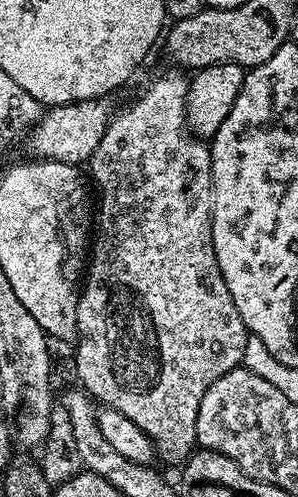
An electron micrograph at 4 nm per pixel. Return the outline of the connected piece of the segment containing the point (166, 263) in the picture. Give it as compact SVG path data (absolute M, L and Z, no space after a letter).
M170 67L167 73L162 73L131 105L126 105L122 110L115 112L110 118L108 127L104 131L104 137L100 139L100 145L96 147L96 151L90 156L88 168L94 176L94 181L98 184L98 193L102 196L102 202L96 205L96 217L98 213L98 234L92 237L92 252L88 257L88 268L84 273L84 284L81 286L78 295L78 306L76 307L76 323L78 324L78 335L76 338L76 346L78 350L72 354L74 368L78 370L78 381L81 388L90 394L95 402L101 403L105 408L120 411L120 415L128 415L128 419L132 419L132 423L136 423L136 427L140 427L140 431L144 431L144 435L148 435L148 439L152 439L154 444L154 452L159 458L163 457L166 461L185 462L191 453L195 452L198 440L196 439L196 415L200 415L200 399L204 399L204 391L208 391L208 387L212 387L212 383L216 383L216 379L220 379L220 375L224 375L228 371L239 368L242 365L242 356L244 355L244 347L246 346L246 338L248 330L246 324L240 319L240 311L236 311L236 303L232 303L232 295L228 295L228 283L224 283L224 279L220 275L220 267L216 263L216 255L214 254L214 244L212 243L212 223L210 222L210 206L212 204L212 190L210 187L210 146L205 140L194 136L193 132L187 128L186 119L186 96L190 90L190 82L185 72L179 71L177 68Z

